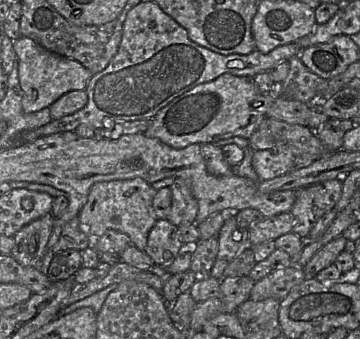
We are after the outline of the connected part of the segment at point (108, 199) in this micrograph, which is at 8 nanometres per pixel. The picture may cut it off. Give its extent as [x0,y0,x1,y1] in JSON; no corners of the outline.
[77,178,157,267]

